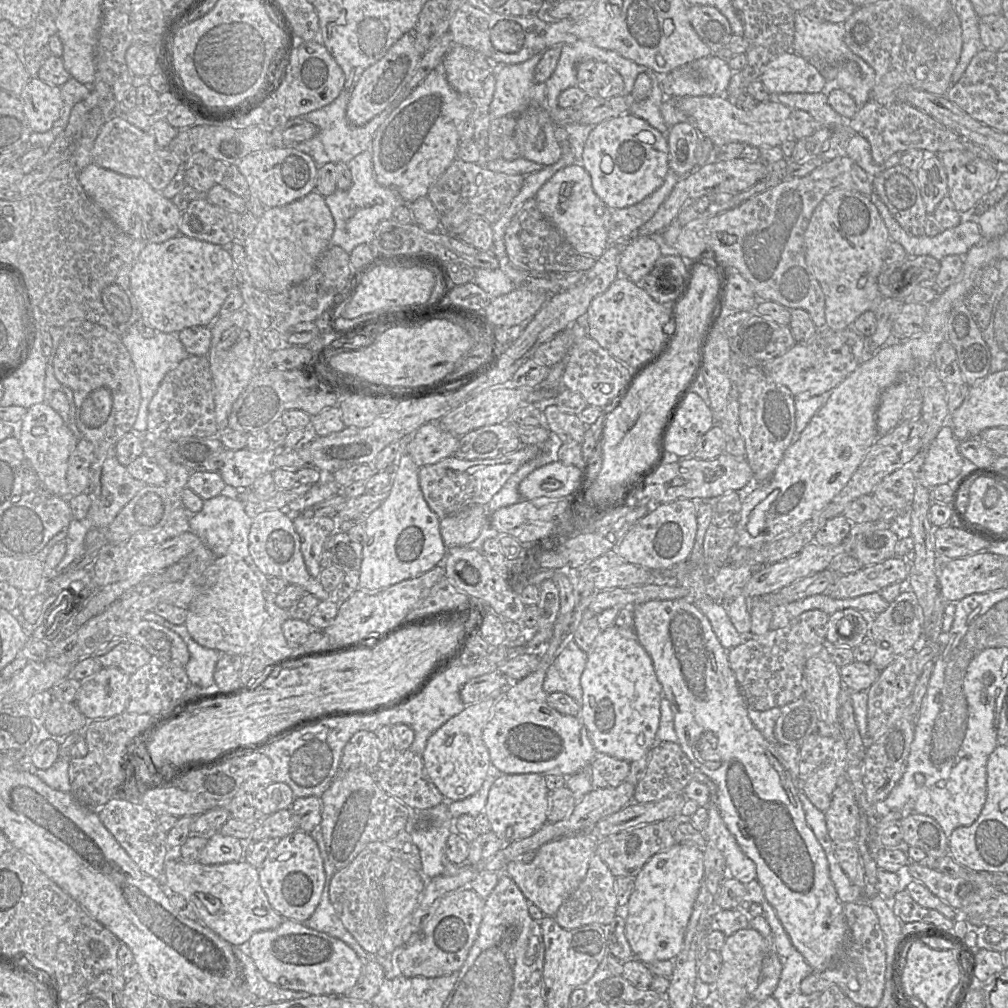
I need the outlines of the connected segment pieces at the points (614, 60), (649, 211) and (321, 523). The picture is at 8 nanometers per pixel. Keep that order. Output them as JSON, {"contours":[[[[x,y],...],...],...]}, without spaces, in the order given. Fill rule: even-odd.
{"contours":[[[[577,40],[562,44],[561,55],[557,62],[557,66],[552,75],[545,81],[545,83],[538,83],[534,79],[534,71],[537,63],[539,62],[539,56],[532,56],[528,60],[517,64],[502,64],[493,63],[493,72],[495,76],[495,91],[490,104],[490,119],[496,119],[501,116],[513,115],[517,116],[523,113],[528,107],[544,107],[547,111],[558,107],[558,97],[561,92],[569,87],[575,86],[577,82],[577,70],[578,63],[587,59],[594,59],[613,67],[624,80],[624,89],[622,95],[630,96],[633,90],[633,86],[637,76],[640,73],[647,74],[651,80],[657,78],[657,74],[651,68],[639,65],[627,58],[624,58],[615,51],[599,48],[594,44],[585,41]]],[[[669,169],[664,183],[651,195],[632,206],[613,209],[609,223],[608,246],[626,241],[637,234],[653,217],[679,180],[677,173]]],[[[313,513],[293,514],[293,522],[301,541],[301,551],[309,573],[318,578],[321,571],[320,556],[326,538],[338,531],[338,520]]]]}

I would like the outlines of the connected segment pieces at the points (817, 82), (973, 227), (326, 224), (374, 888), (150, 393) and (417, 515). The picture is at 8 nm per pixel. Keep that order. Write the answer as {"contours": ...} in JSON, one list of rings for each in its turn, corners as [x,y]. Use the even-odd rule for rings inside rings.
{"contours":[[[[793,51],[780,54],[764,68],[760,81],[771,95],[826,92],[828,83],[819,71]]],[[[875,192],[871,194],[870,200],[883,219],[890,239],[899,243],[908,257],[931,256],[940,262],[949,255],[964,256],[973,246],[983,241],[975,217],[964,217],[958,226],[943,230],[934,237],[912,236],[901,228]]],[[[316,190],[289,204],[266,208],[253,232],[243,242],[246,265],[253,285],[261,291],[281,293],[307,279],[320,257],[331,246],[334,229],[335,221],[325,197]]],[[[405,829],[385,841],[368,843],[355,859],[331,879],[329,898],[338,918],[357,943],[368,953],[382,953],[385,933],[384,876],[391,861],[402,861],[421,872],[421,857],[410,833]]],[[[136,324],[132,325],[122,336],[121,341],[128,350],[136,369],[140,386],[141,402],[136,421],[131,431],[145,432],[147,429],[148,405],[168,372],[182,360],[190,356],[179,340],[177,334],[156,332],[151,338],[144,338]]],[[[409,438],[401,439],[398,455],[390,469],[388,496],[367,515],[363,524],[365,537],[361,542],[359,590],[378,591],[415,578],[435,567],[447,552],[440,535],[440,519],[430,509],[420,489],[419,468],[409,453]]]]}

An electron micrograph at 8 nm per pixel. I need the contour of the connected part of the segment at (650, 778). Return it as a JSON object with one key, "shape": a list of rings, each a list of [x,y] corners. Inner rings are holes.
{"shape":[[[656,742],[649,753],[646,772],[636,785],[633,802],[658,802],[684,793],[695,774],[696,768],[678,742]]]}

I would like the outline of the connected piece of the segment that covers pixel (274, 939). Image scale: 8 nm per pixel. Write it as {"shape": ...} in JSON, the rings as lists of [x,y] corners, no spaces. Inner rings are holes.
{"shape":[[[289,919],[273,930],[254,933],[247,953],[268,982],[309,995],[344,996],[362,974],[364,961],[343,941]]]}

